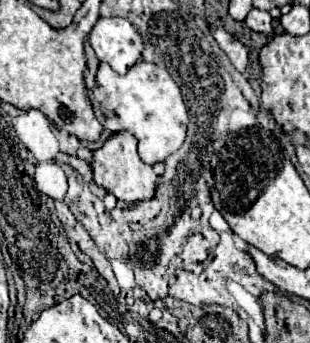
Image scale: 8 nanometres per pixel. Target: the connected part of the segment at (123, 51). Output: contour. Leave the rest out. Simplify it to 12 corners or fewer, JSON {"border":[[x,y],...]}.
{"border":[[98,18],[88,34],[100,62],[126,74],[142,38],[124,18]]}

